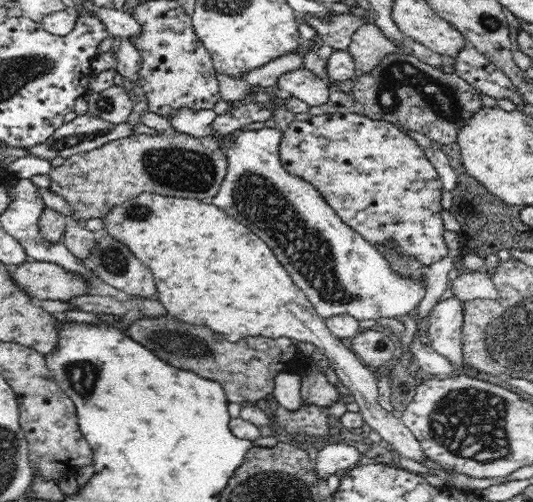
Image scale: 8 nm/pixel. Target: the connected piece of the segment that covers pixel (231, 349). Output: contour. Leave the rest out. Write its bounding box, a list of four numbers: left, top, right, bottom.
[123,315,339,407]

